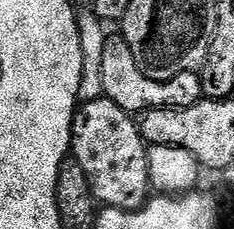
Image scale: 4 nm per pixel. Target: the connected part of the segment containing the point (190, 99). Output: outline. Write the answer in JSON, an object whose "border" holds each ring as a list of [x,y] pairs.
{"border":[[[119,33],[112,34],[105,41],[105,54],[101,61],[101,81],[104,96],[121,105],[121,109],[132,113],[142,113],[154,107],[188,107],[204,98],[199,71],[186,71],[169,81],[153,81],[153,77],[145,77],[122,34]]]}

